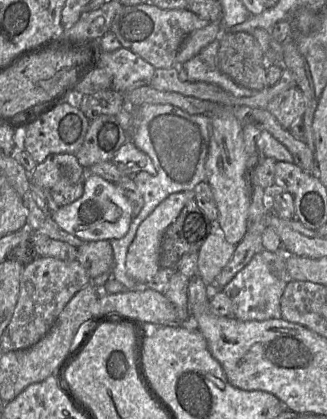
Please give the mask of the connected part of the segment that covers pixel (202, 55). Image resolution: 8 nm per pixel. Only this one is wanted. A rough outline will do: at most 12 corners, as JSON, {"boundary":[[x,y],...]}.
{"boundary":[[217,38],[180,66],[187,81],[214,84],[235,97],[257,91],[219,71]]}

